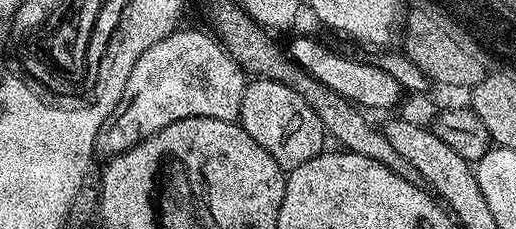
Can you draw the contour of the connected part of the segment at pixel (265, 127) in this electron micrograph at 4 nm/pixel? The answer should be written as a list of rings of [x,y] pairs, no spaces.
[[[266,77],[246,84],[239,123],[247,135],[251,135],[251,139],[255,139],[255,143],[259,143],[259,147],[263,147],[263,151],[267,151],[267,155],[286,171],[307,163],[307,159],[315,159],[326,148],[327,134],[319,115],[315,115],[291,87],[283,87],[283,83],[275,83]]]

